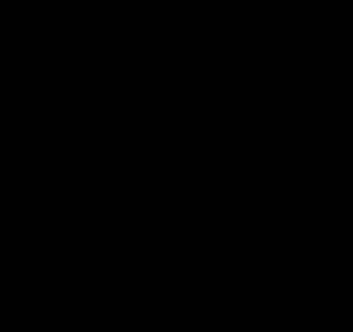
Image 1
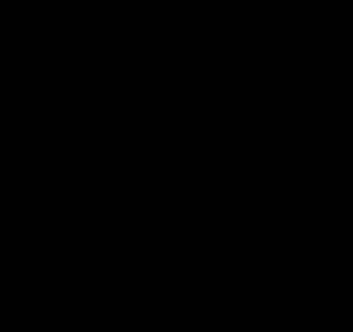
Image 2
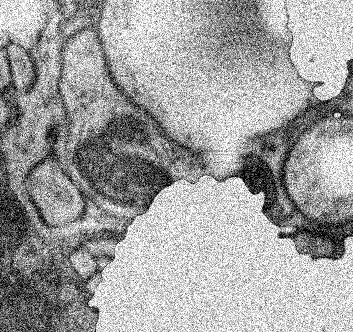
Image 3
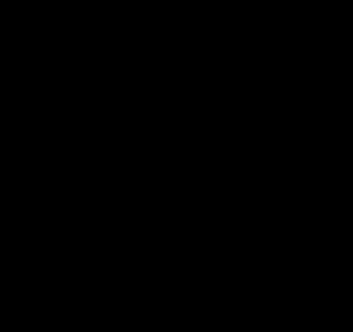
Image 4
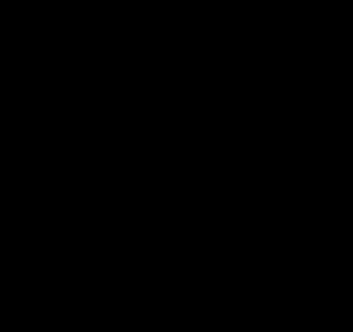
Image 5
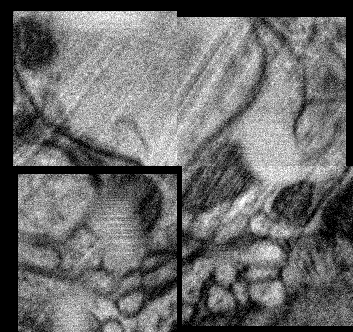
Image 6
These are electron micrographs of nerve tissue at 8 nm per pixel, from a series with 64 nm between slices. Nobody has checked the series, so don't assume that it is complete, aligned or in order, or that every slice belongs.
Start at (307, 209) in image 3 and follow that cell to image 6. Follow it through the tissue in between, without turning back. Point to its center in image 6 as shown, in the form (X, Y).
(37, 190)

